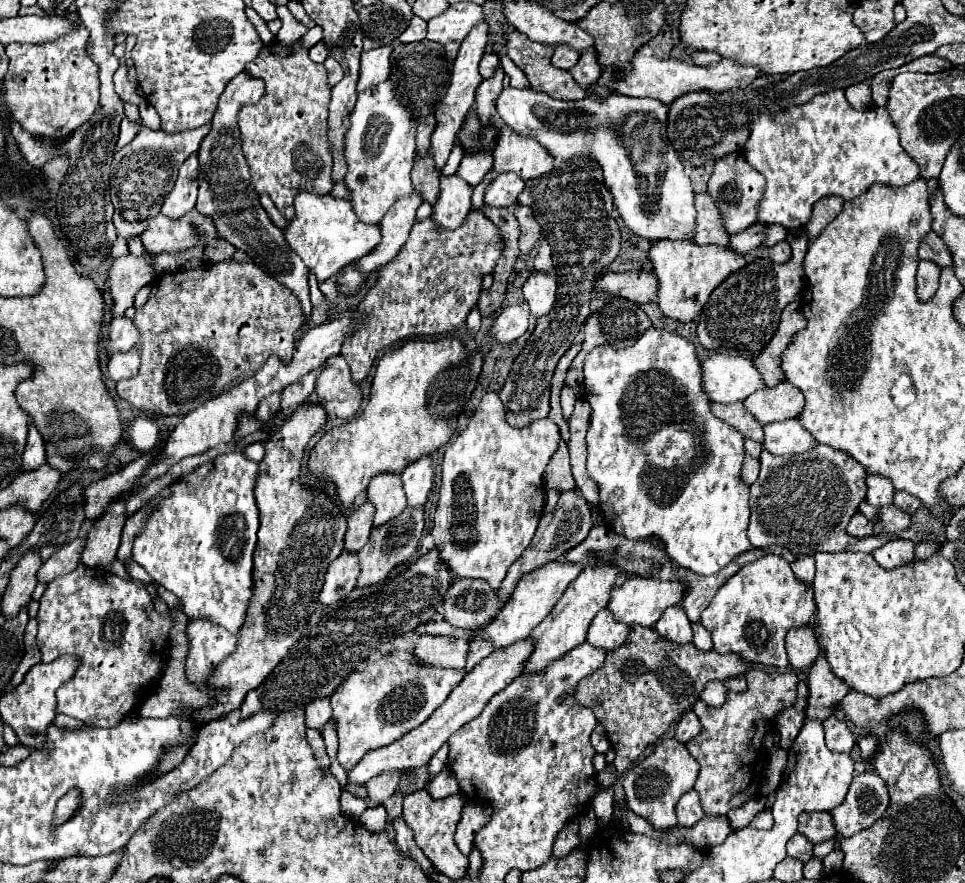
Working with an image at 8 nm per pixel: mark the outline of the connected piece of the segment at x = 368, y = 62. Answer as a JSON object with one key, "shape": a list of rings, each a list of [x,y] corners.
{"shape":[[[392,45],[362,53],[360,79],[356,85],[358,93],[366,91],[366,87],[374,87],[374,85],[388,79],[388,75],[390,75],[390,53],[392,53]]]}

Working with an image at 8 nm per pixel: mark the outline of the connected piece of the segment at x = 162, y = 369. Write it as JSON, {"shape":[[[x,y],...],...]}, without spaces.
{"shape":[[[226,259],[222,263],[208,263],[198,269],[176,271],[154,279],[148,301],[136,309],[134,325],[140,331],[138,353],[142,363],[136,377],[116,383],[118,397],[140,411],[182,417],[202,401],[212,399],[224,389],[254,375],[270,355],[290,361],[294,335],[302,329],[304,317],[296,295],[282,287],[262,267]]]}

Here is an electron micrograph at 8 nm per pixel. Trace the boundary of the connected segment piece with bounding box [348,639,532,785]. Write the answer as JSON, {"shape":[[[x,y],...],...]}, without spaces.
{"shape":[[[528,639],[518,641],[502,651],[494,651],[490,653],[482,663],[478,663],[478,667],[474,667],[474,671],[470,671],[462,683],[458,683],[458,687],[454,687],[452,695],[442,703],[442,707],[438,707],[438,711],[434,711],[434,715],[430,715],[428,721],[424,721],[420,727],[408,731],[406,735],[402,735],[400,739],[396,739],[394,743],[368,751],[362,761],[348,773],[348,779],[356,785],[364,785],[368,779],[384,773],[384,771],[402,771],[402,769],[410,769],[410,767],[422,767],[430,761],[430,757],[448,741],[448,737],[458,731],[458,727],[462,727],[464,723],[468,723],[470,719],[474,719],[486,705],[486,701],[502,691],[510,681],[514,681],[524,665],[524,659],[528,659],[532,651],[532,643],[528,643]]]}

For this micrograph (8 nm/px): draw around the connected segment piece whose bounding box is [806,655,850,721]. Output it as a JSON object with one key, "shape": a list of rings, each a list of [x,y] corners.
{"shape":[[[820,655],[810,669],[808,691],[810,695],[806,701],[806,721],[824,721],[826,715],[834,713],[834,699],[842,699],[850,691],[850,687],[844,681],[836,679],[836,675],[830,671],[830,665]]]}

